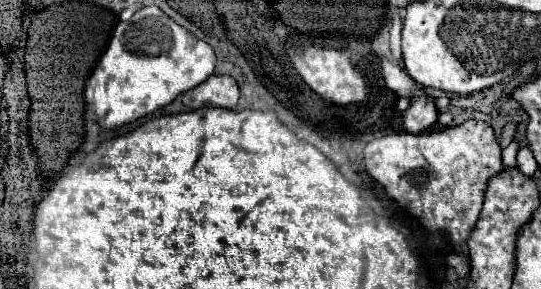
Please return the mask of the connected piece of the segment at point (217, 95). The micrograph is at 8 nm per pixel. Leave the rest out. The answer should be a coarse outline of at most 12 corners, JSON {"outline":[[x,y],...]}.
{"outline":[[212,74],[186,94],[186,104],[236,108],[232,76]]}

